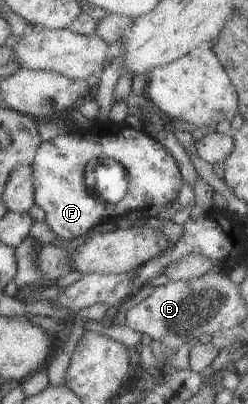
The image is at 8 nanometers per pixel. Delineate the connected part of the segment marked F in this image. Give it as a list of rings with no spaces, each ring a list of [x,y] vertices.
[[[99,123],[87,128],[79,127],[55,135],[53,139],[42,140],[37,148],[33,163],[34,203],[45,211],[46,224],[57,238],[71,240],[85,235],[90,229],[108,222],[117,222],[129,211],[144,211],[157,205],[165,210],[168,203],[175,201],[183,187],[182,175],[170,151],[154,136],[143,129],[117,124]]]

